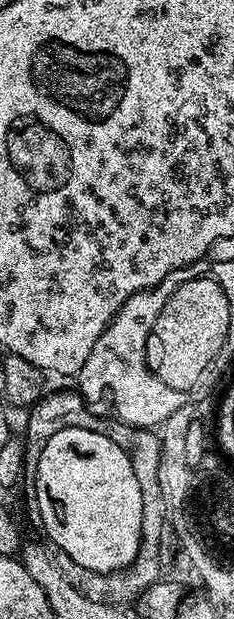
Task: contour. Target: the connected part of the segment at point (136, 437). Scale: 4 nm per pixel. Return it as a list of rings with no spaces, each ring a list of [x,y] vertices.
[[[77,390],[71,391],[54,391],[43,394],[41,399],[29,408],[30,416],[26,419],[26,435],[24,434],[24,473],[22,474],[22,482],[20,492],[27,501],[33,501],[36,497],[36,469],[40,465],[40,453],[44,453],[44,445],[48,445],[48,441],[52,441],[52,437],[56,437],[56,433],[60,433],[64,429],[92,429],[96,433],[100,433],[104,437],[108,437],[108,441],[112,441],[112,445],[120,445],[120,449],[124,449],[124,453],[130,459],[132,465],[132,473],[136,473],[136,485],[138,486],[137,502],[142,502],[142,531],[140,527],[140,538],[138,541],[138,551],[134,555],[134,561],[129,567],[125,568],[122,583],[126,587],[122,587],[118,591],[118,595],[122,599],[137,600],[144,592],[149,589],[158,580],[163,578],[162,572],[162,534],[168,531],[168,506],[165,503],[164,492],[160,487],[160,463],[162,453],[162,441],[157,430],[149,427],[133,427],[127,423],[123,423],[117,417],[111,417],[109,414],[98,415],[95,408],[89,407],[86,400],[82,398]]]

